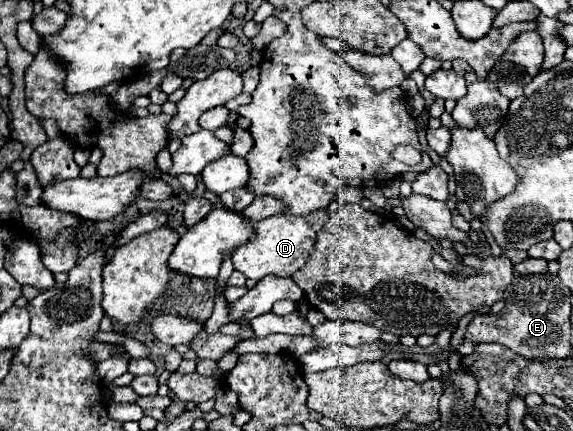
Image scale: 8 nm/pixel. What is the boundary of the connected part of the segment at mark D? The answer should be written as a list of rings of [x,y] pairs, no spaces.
[[[315,209],[313,213],[307,213],[301,217],[291,217],[289,213],[281,213],[259,221],[255,225],[257,237],[241,245],[239,249],[235,249],[231,255],[235,269],[255,281],[261,281],[265,275],[291,277],[297,269],[305,265],[317,241],[317,233],[323,229],[325,221],[329,221],[329,209]]]

